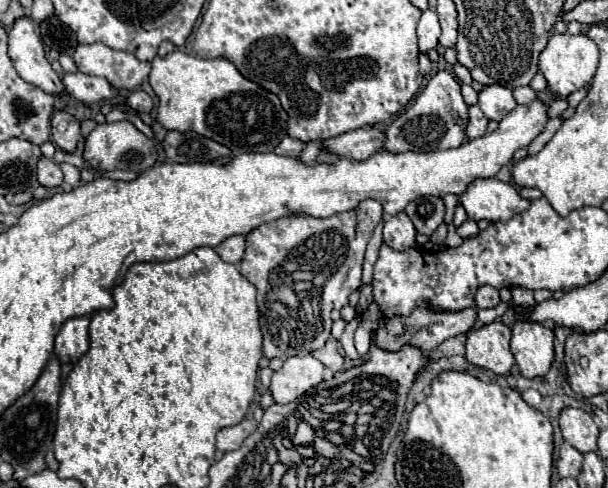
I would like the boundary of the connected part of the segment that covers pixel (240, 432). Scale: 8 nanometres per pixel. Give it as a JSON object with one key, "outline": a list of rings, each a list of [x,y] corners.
{"outline":[[[243,419],[239,425],[233,425],[233,427],[225,427],[217,433],[217,449],[219,451],[233,451],[233,449],[239,449],[241,443],[257,429],[257,423],[255,421],[249,421],[249,419]]]}

